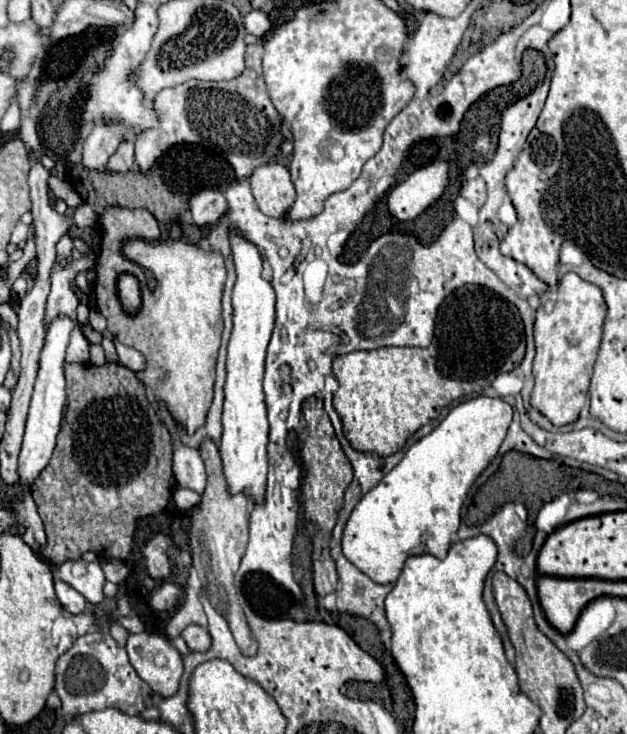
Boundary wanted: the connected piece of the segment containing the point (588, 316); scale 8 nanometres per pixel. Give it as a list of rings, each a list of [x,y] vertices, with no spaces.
[[[568,272],[556,292],[542,294],[542,306],[538,308],[536,322],[534,322],[534,338],[536,338],[536,358],[534,358],[534,392],[532,392],[532,406],[544,414],[554,426],[564,426],[576,422],[580,410],[588,404],[588,386],[592,368],[596,362],[596,354],[600,348],[602,338],[602,324],[606,318],[606,302],[602,290],[582,280],[578,274]]]

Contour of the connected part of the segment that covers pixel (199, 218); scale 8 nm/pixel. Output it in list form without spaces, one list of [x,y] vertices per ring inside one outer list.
[[[204,188],[192,194],[190,198],[190,212],[192,220],[198,226],[216,224],[218,218],[224,214],[224,196],[216,188]]]

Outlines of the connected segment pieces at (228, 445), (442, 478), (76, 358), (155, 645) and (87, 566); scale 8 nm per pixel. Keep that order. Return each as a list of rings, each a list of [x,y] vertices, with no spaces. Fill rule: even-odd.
[[[230,230],[230,246],[236,266],[236,284],[232,292],[234,328],[228,342],[226,360],[226,384],[224,384],[224,414],[222,414],[222,438],[220,454],[224,462],[224,474],[230,492],[244,492],[252,502],[264,500],[266,486],[266,444],[268,444],[268,418],[262,392],[266,348],[274,330],[276,318],[276,294],[270,282],[262,278],[262,254],[254,242]]]
[[[478,396],[466,400],[450,410],[450,414],[434,428],[430,434],[414,442],[398,466],[394,466],[380,482],[374,486],[352,510],[348,524],[342,536],[342,552],[344,556],[370,580],[378,584],[392,584],[398,580],[402,566],[408,556],[414,554],[432,554],[436,558],[444,558],[452,544],[452,536],[460,526],[460,510],[462,502],[472,486],[472,482],[480,476],[480,472],[492,462],[498,454],[498,448],[508,432],[512,422],[512,406],[502,398]]]
[[[76,328],[76,332],[72,332],[70,344],[68,344],[68,352],[66,352],[66,362],[78,362],[78,364],[86,364],[90,360],[88,354],[88,340],[84,338],[84,334],[80,332],[80,328]]]
[[[140,632],[128,634],[126,650],[138,676],[150,684],[158,696],[172,696],[182,676],[182,656],[162,636]]]
[[[64,562],[58,568],[58,574],[64,582],[72,584],[72,588],[76,588],[90,604],[100,604],[104,600],[102,588],[106,578],[98,562]]]

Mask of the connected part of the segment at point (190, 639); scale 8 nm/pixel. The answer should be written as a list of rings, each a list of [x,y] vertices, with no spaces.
[[[198,624],[186,626],[182,632],[182,638],[186,640],[190,650],[198,650],[198,652],[204,652],[204,648],[208,648],[208,644],[212,644],[212,638],[208,636],[206,628],[202,628]]]

